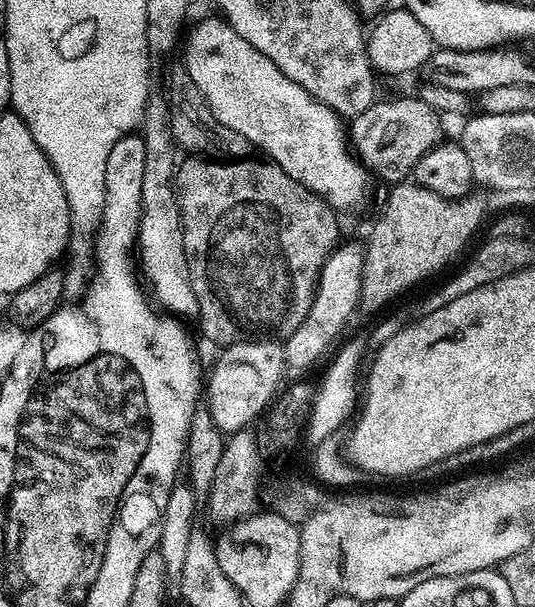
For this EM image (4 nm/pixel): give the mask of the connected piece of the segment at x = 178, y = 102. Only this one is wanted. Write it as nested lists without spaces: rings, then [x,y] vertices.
[[[183,64],[177,65],[177,70],[172,74],[172,90],[170,86],[167,100],[172,111],[172,141],[181,151],[190,150],[194,154],[205,154],[208,158],[248,158],[254,154],[254,147],[250,140],[246,140],[246,136],[238,136],[234,128],[218,124],[198,84],[194,84]]]

